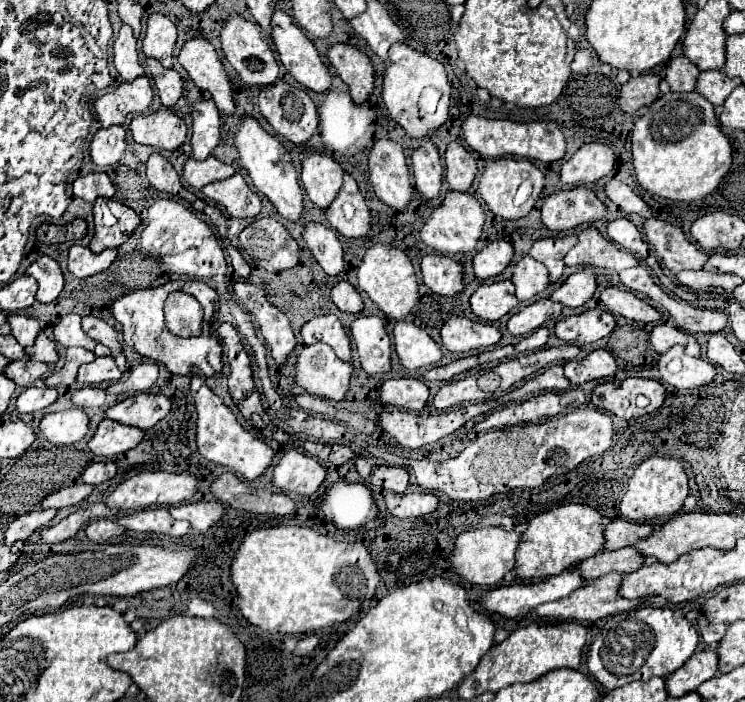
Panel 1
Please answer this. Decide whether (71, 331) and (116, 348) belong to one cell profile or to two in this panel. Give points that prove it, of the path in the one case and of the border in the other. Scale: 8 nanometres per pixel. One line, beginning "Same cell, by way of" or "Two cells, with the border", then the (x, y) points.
Two cells, with the border (81, 316), (81, 326), (84, 333), (92, 337), (93, 340), (99, 341), (108, 347), (111, 351), (111, 356)

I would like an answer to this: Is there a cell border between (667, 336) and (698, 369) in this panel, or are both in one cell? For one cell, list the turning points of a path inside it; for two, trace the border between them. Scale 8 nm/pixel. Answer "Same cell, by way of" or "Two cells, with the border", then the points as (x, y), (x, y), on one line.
Two cells, with the border (659, 354), (668, 352), (668, 349), (671, 349), (674, 345), (678, 344), (684, 347), (685, 352), (688, 355), (694, 357), (701, 357)

